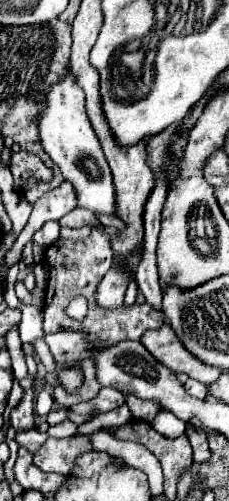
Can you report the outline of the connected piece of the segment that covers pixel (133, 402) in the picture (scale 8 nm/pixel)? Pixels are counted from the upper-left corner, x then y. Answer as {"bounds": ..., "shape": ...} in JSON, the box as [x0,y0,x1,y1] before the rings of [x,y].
{"bounds":[127,394,165,424],"shape":[[[131,394],[127,396],[127,406],[133,412],[135,420],[143,420],[143,422],[149,422],[149,424],[153,422],[157,412],[165,410],[157,400],[141,400],[141,398],[131,396]]]}

